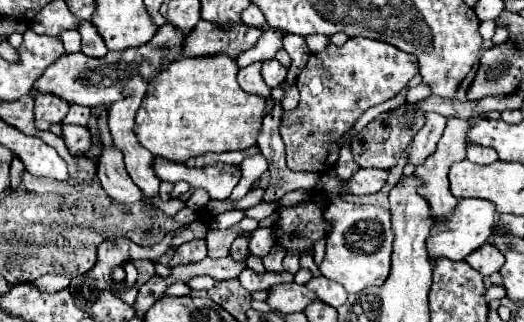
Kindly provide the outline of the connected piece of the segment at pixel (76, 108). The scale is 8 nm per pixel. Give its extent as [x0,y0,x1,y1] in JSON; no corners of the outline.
[61,103,91,125]

